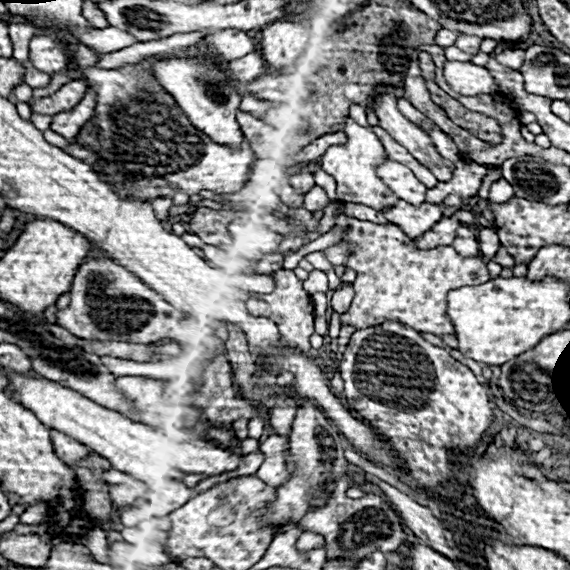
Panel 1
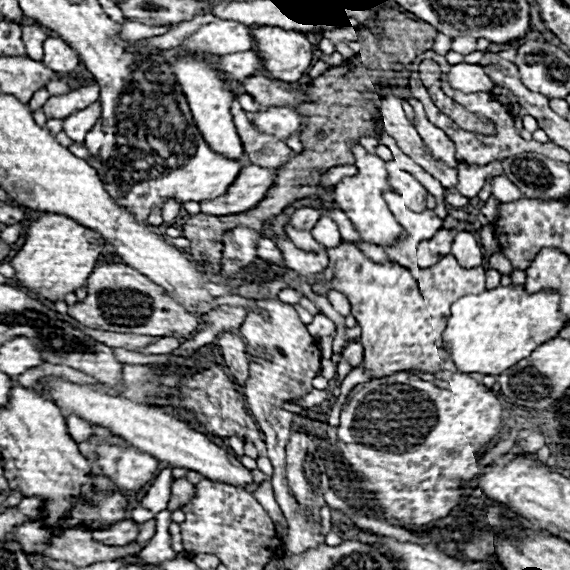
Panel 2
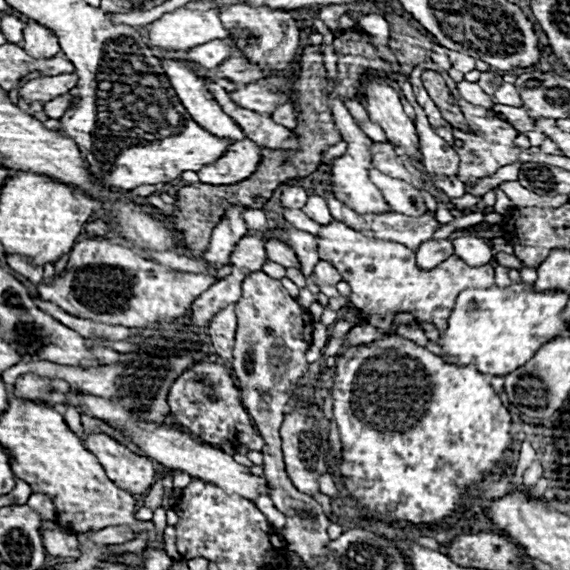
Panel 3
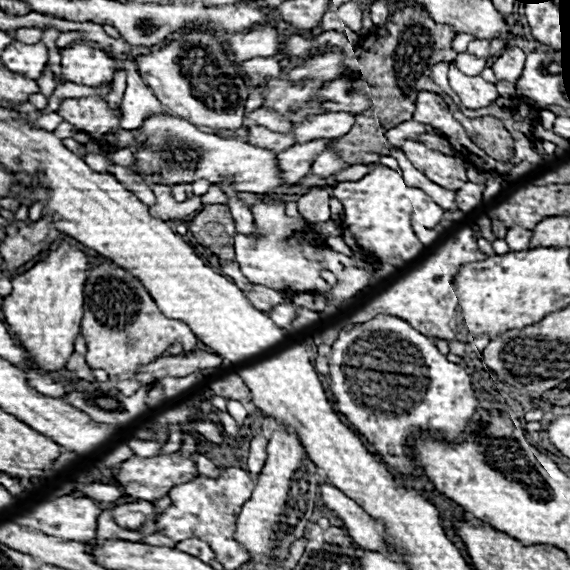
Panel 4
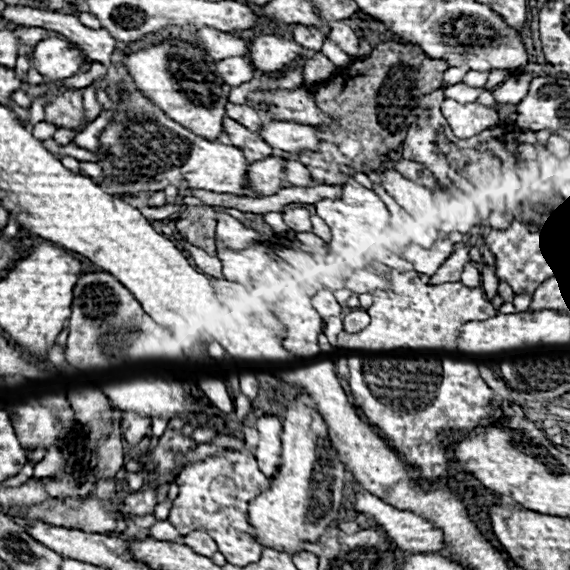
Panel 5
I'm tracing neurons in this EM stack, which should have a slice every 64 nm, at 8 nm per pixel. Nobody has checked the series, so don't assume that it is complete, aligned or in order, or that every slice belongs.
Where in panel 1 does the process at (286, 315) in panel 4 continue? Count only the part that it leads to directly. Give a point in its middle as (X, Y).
(261, 284)

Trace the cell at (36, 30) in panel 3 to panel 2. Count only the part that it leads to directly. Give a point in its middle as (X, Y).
(58, 55)

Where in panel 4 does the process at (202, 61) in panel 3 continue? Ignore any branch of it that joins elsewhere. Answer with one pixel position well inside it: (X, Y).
(257, 69)

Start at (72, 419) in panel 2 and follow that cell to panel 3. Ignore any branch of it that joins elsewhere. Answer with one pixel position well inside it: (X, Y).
(71, 416)

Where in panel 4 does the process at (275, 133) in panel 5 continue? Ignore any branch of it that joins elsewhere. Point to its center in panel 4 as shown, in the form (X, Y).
(323, 126)

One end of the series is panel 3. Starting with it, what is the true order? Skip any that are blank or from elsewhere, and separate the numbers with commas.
3, 2, 1, 5, 4

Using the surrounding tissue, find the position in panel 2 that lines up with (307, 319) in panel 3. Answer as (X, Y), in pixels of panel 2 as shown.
(316, 348)

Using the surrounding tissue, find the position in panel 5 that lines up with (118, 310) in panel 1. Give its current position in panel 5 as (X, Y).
(113, 330)

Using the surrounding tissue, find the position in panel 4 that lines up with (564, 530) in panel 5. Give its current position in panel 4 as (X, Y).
(544, 558)

